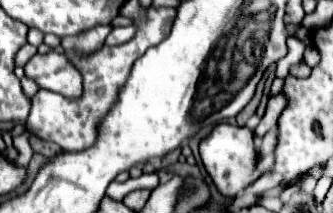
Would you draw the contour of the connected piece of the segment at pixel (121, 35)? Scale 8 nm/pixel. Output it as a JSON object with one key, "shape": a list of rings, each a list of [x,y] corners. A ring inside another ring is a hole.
{"shape":[[[126,26],[126,28],[112,28],[112,32],[106,38],[108,46],[118,46],[128,42],[134,36],[134,26]]]}

